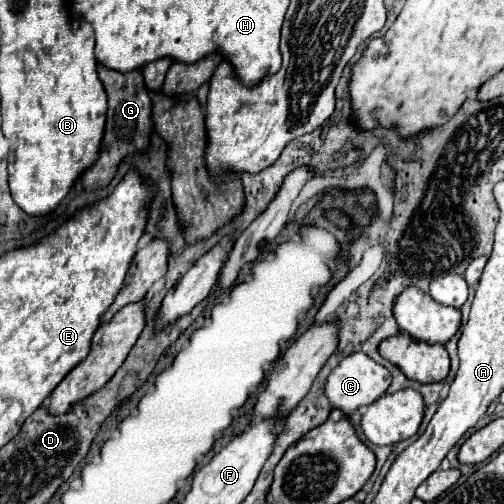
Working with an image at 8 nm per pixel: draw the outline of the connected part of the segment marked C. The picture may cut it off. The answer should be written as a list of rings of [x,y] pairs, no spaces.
[[[357,352],[357,354],[345,356],[339,362],[339,366],[331,370],[331,374],[327,376],[327,382],[325,382],[325,396],[329,398],[333,408],[339,408],[345,414],[351,414],[355,410],[375,402],[387,390],[389,384],[391,384],[389,370],[383,368],[381,364],[377,364],[375,360],[371,360],[369,356],[365,356],[363,352]]]

